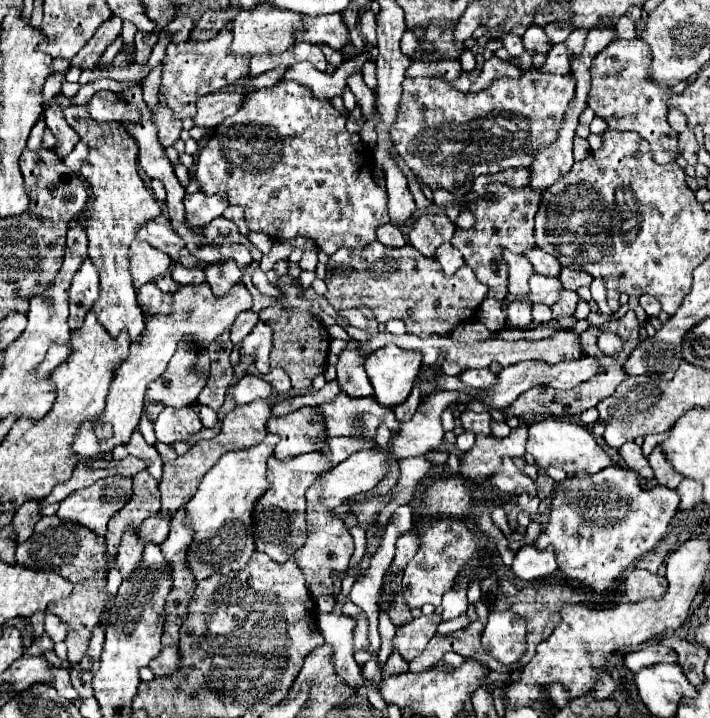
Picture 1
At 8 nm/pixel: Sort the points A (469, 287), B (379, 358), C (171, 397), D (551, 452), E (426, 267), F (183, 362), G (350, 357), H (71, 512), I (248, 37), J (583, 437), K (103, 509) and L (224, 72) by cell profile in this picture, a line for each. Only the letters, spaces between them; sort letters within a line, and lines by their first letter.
A E
B
C F
D J
G
H K
I
L

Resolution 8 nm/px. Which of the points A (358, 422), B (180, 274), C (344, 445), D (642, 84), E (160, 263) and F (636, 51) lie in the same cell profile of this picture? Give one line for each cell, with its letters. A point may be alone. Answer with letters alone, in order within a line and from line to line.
A
B
C
D F
E

